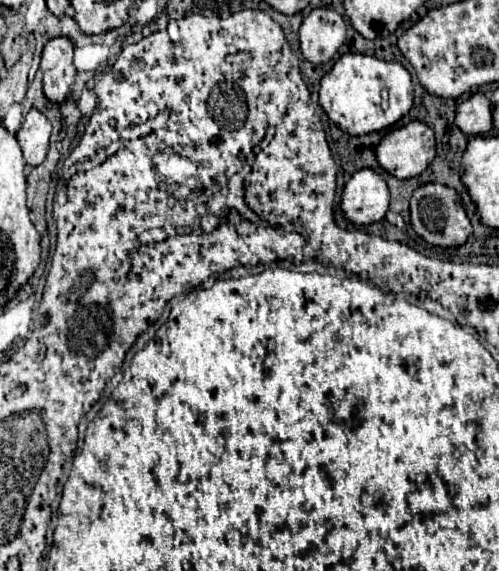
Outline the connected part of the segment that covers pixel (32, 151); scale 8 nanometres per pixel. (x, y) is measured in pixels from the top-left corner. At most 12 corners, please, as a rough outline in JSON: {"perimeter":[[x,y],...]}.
{"perimeter":[[38,108],[16,134],[30,166],[48,154],[50,120]]}

